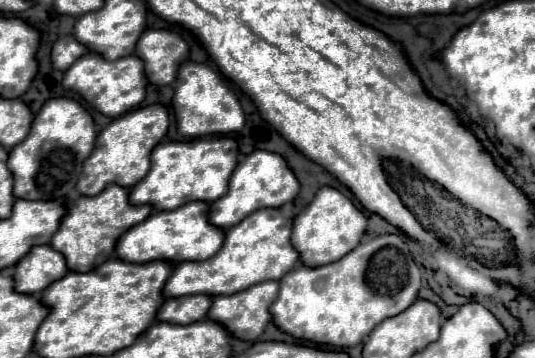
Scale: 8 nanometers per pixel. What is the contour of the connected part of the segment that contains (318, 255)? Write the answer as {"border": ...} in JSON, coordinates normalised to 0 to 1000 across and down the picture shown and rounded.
{"border":[[[602,522],[587,561],[550,612],[550,690],[568,740],[609,740],[654,707],[684,651],[684,601],[632,528]]]}

